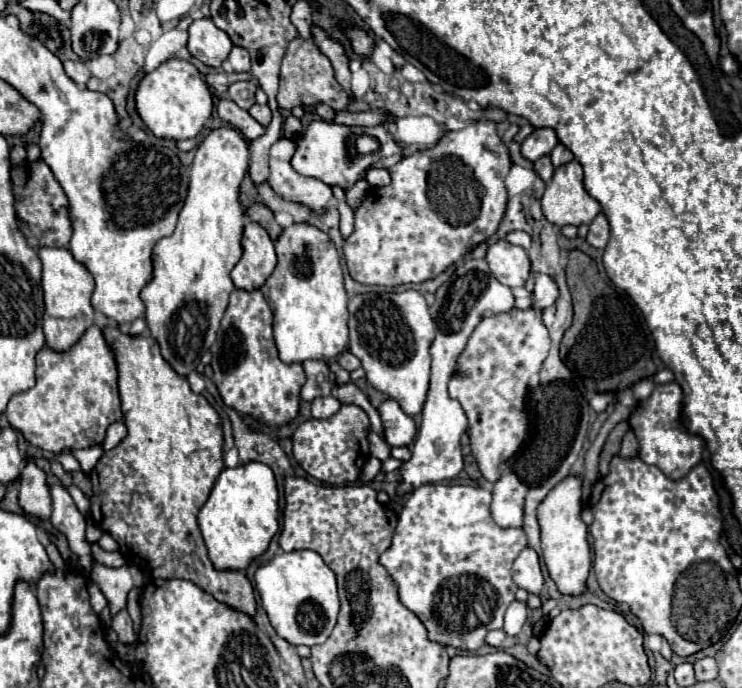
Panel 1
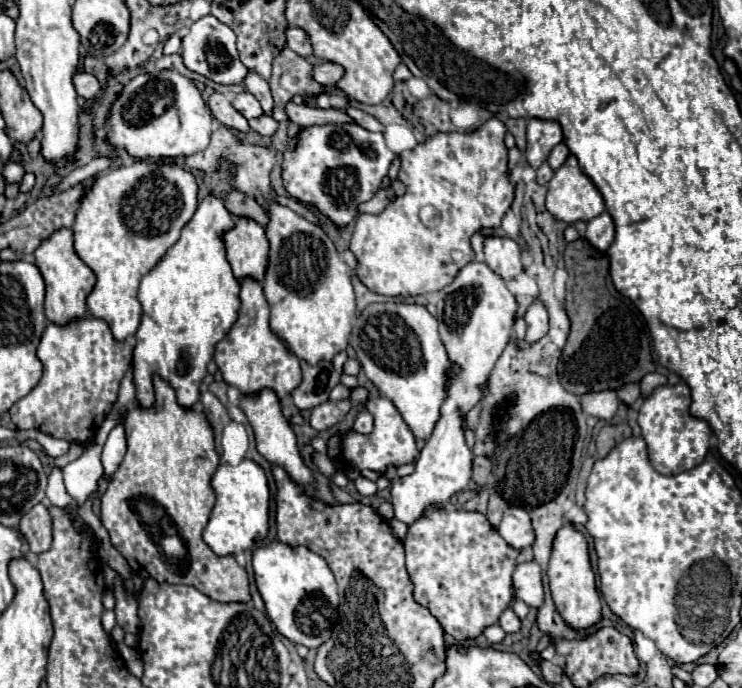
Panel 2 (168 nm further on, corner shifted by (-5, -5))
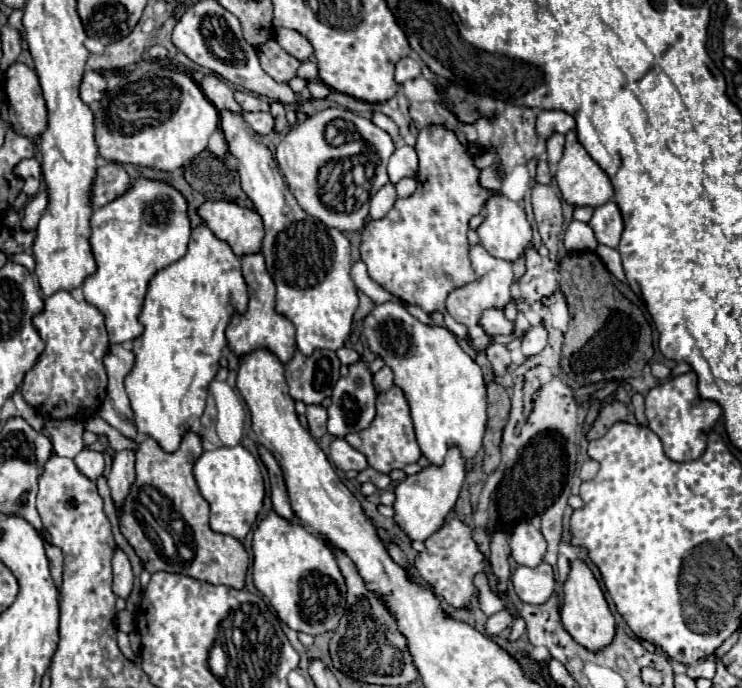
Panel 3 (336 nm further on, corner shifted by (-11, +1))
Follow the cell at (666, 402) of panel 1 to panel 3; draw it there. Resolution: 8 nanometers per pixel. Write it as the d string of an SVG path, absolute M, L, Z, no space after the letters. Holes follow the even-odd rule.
M694 371L686 375L678 375L654 389L646 395L646 417L650 421L650 429L662 439L664 453L672 461L692 461L698 459L706 451L708 435L712 433L716 421L722 415L722 409L714 401L704 401L696 389L698 377Z

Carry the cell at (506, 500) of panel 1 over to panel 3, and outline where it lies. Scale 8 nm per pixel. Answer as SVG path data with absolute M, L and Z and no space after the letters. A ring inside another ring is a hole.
M520 521L514 527L510 535L510 547L516 563L528 567L536 567L546 553L544 535L534 527L532 521Z

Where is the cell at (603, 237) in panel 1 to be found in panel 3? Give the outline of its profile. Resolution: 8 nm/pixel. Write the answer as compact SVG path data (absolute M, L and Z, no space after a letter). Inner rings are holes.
M608 201L602 207L594 209L594 215L588 223L596 235L596 241L606 247L616 247L622 235L622 215L614 201Z

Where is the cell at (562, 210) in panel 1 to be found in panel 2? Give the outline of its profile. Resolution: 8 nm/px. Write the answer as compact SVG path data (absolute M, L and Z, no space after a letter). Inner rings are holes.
M570 155L566 163L554 171L548 183L548 211L568 225L582 219L590 221L604 211L604 199L590 177L580 169L578 159Z

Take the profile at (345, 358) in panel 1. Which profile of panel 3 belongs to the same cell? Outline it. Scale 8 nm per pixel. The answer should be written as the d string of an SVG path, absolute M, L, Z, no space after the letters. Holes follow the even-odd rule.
M340 347L340 349L336 351L336 355L340 357L342 365L354 365L354 363L360 361L360 355L358 355L354 349L350 349L350 347Z

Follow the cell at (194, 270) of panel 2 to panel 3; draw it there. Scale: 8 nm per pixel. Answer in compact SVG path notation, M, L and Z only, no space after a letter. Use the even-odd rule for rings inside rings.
M198 225L192 229L192 237L188 243L186 255L172 263L170 267L158 271L150 283L144 299L144 307L140 313L140 323L144 325L144 333L134 339L134 367L126 375L124 385L134 409L134 423L138 427L138 435L150 435L160 443L160 447L168 453L176 451L182 435L196 425L200 419L208 385L218 373L220 355L226 347L224 331L234 313L244 313L248 309L248 287L242 277L240 259L232 253L226 241L220 241L206 225Z

